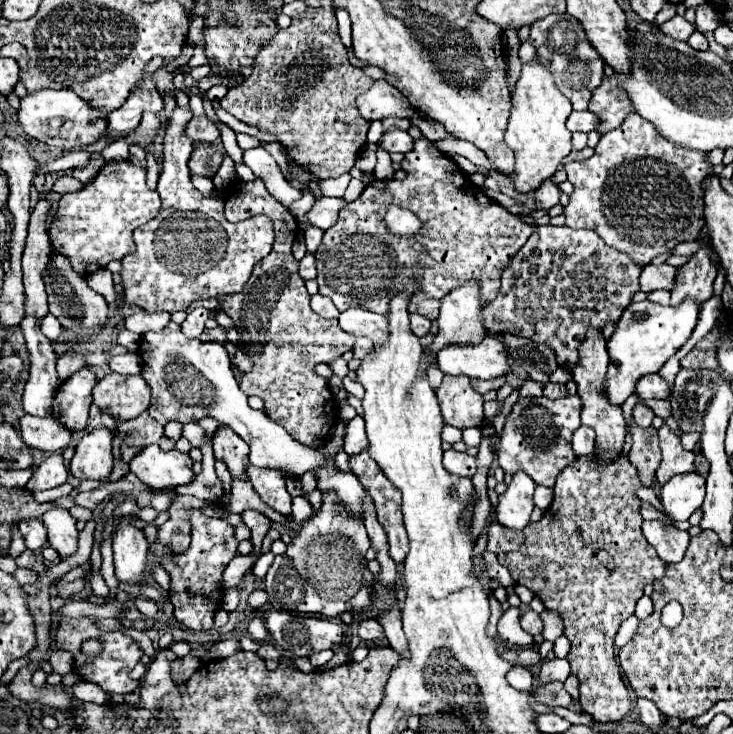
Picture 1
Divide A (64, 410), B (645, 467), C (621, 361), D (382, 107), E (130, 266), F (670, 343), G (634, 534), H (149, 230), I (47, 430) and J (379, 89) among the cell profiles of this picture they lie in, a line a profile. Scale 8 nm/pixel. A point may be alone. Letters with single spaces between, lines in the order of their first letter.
A
B
C F
D J
E H
G
I

